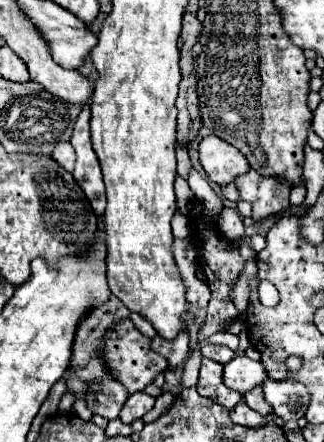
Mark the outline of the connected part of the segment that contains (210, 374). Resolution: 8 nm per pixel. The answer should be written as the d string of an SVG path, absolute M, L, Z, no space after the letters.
M203 358L203 362L201 362L197 392L201 396L215 400L217 404L221 404L225 408L233 408L241 400L239 392L233 392L223 384L223 366L209 358Z

